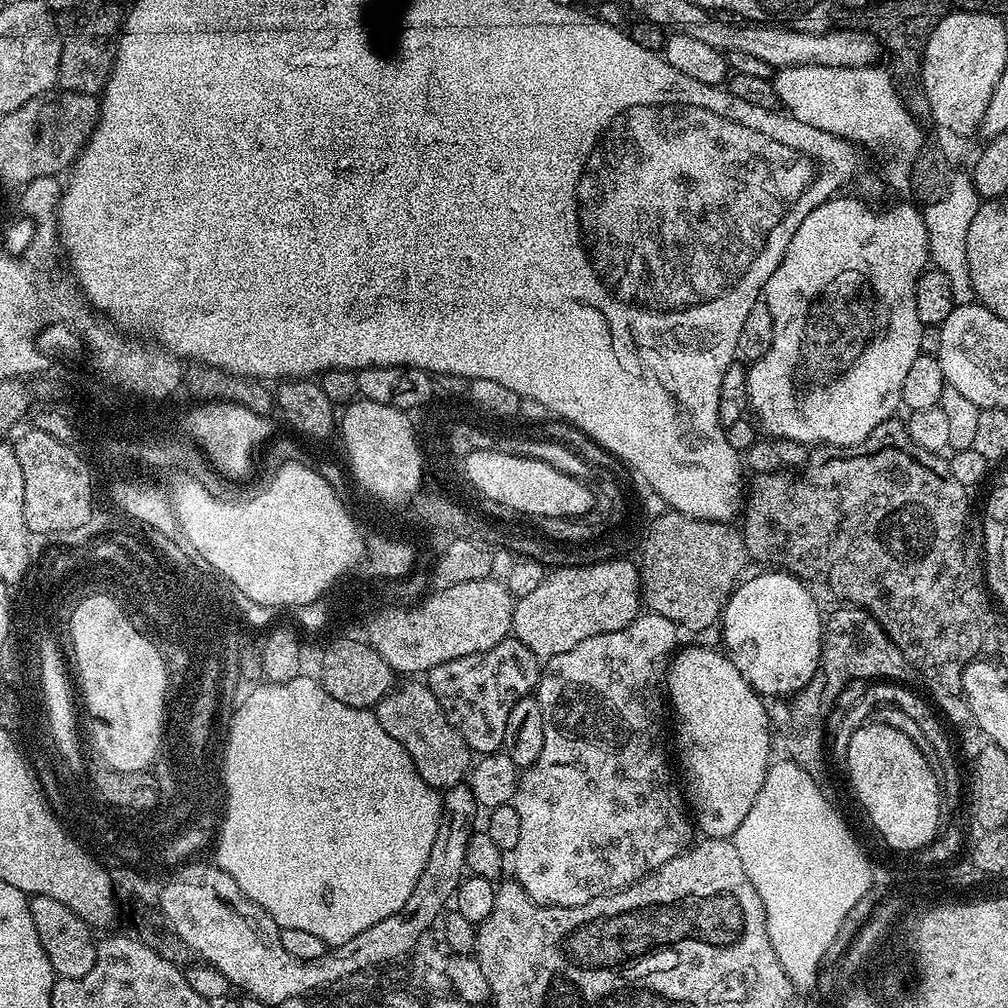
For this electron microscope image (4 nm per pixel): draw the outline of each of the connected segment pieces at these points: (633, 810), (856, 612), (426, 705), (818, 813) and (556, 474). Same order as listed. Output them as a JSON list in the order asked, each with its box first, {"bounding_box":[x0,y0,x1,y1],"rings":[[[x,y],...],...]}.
[{"bounding_box":[510,612,694,908],"rings":[[[648,612],[648,613],[647,613],[647,614],[641,614],[641,615],[639,615],[639,616],[637,616],[637,617],[636,617],[636,619],[634,619],[634,620],[631,620],[631,622],[630,622],[630,623],[628,623],[628,625],[626,625],[626,627],[624,627],[624,628],[623,628],[623,629],[622,629],[622,630],[614,630],[614,631],[613,631],[613,632],[607,632],[607,633],[606,633],[606,634],[594,634],[594,638],[586,638],[586,642],[578,642],[578,646],[574,646],[574,650],[566,650],[566,654],[554,654],[554,655],[553,655],[553,656],[550,656],[550,657],[547,657],[547,660],[546,660],[546,663],[545,663],[545,664],[544,664],[544,665],[543,665],[543,668],[542,668],[542,671],[541,671],[541,673],[540,673],[540,683],[539,683],[539,685],[538,685],[538,687],[537,687],[537,689],[536,689],[536,691],[535,691],[535,693],[534,693],[534,695],[535,695],[535,697],[536,697],[536,699],[537,699],[537,700],[539,700],[539,701],[540,701],[540,705],[541,705],[541,706],[542,706],[542,718],[543,718],[543,719],[544,719],[544,737],[543,737],[543,738],[542,738],[542,754],[538,754],[538,762],[534,762],[534,763],[533,763],[533,764],[531,764],[531,765],[530,765],[530,767],[528,767],[528,768],[527,768],[527,770],[526,770],[526,771],[525,771],[525,772],[524,772],[524,773],[523,773],[523,775],[521,775],[521,778],[520,778],[520,785],[519,785],[519,786],[518,786],[518,787],[516,787],[516,798],[515,798],[515,801],[514,801],[514,803],[515,803],[515,805],[516,805],[516,809],[517,809],[517,810],[518,810],[518,818],[522,818],[522,830],[521,830],[521,832],[519,832],[519,834],[518,834],[518,846],[517,846],[517,847],[516,847],[516,849],[514,849],[514,850],[513,850],[513,852],[511,852],[511,853],[510,853],[510,868],[511,868],[511,871],[512,871],[512,868],[513,868],[513,870],[514,870],[514,871],[516,871],[516,872],[513,872],[513,873],[514,873],[514,878],[515,878],[515,879],[516,879],[516,881],[517,881],[517,882],[519,882],[519,884],[520,884],[520,885],[521,885],[521,886],[522,886],[522,890],[523,890],[523,891],[524,891],[524,893],[526,893],[526,895],[527,895],[527,896],[528,896],[528,897],[530,897],[530,899],[531,899],[531,900],[533,900],[533,901],[534,901],[534,903],[536,903],[536,904],[538,904],[538,905],[541,905],[541,906],[543,906],[543,907],[546,907],[546,908],[573,908],[573,907],[574,907],[574,906],[578,906],[578,905],[579,905],[579,904],[585,904],[585,903],[586,903],[586,902],[590,902],[590,901],[591,901],[591,900],[593,900],[593,899],[594,899],[594,898],[598,898],[598,897],[599,897],[599,896],[604,896],[604,895],[606,895],[606,893],[607,893],[607,892],[618,892],[618,891],[620,891],[620,889],[621,889],[621,888],[628,888],[628,887],[630,887],[630,886],[631,886],[631,885],[632,885],[632,884],[636,884],[636,883],[637,883],[637,882],[639,882],[639,881],[640,881],[640,880],[643,880],[643,879],[644,879],[644,877],[646,877],[646,876],[648,876],[648,875],[650,875],[650,874],[651,874],[651,873],[652,873],[652,872],[656,872],[656,871],[657,871],[657,870],[659,870],[659,869],[660,869],[660,868],[661,868],[661,867],[662,867],[662,865],[663,865],[663,864],[665,864],[665,863],[666,863],[666,862],[670,862],[670,858],[674,858],[674,857],[675,857],[675,856],[676,856],[676,855],[677,855],[677,854],[679,854],[679,852],[683,852],[683,851],[684,851],[684,849],[685,849],[685,848],[687,848],[687,847],[689,847],[689,845],[691,845],[691,844],[692,844],[692,843],[693,843],[693,840],[694,840],[694,837],[692,837],[692,832],[693,832],[693,833],[694,833],[694,824],[693,824],[693,821],[692,821],[692,820],[691,820],[691,819],[690,819],[690,816],[689,816],[689,813],[688,813],[688,812],[687,812],[687,811],[686,811],[686,808],[685,808],[685,805],[684,805],[684,804],[683,804],[683,803],[682,803],[682,800],[681,800],[681,797],[680,797],[680,796],[679,796],[679,795],[678,795],[678,792],[677,792],[677,796],[678,796],[678,797],[676,797],[676,792],[675,792],[675,790],[674,790],[674,789],[672,789],[672,772],[671,772],[671,770],[670,770],[670,769],[668,769],[668,752],[667,752],[667,750],[666,750],[666,749],[664,749],[664,724],[663,724],[663,720],[664,720],[664,708],[665,708],[665,712],[666,712],[666,696],[665,696],[665,693],[664,693],[664,691],[665,691],[665,688],[666,688],[666,677],[667,677],[667,675],[668,675],[668,665],[669,665],[669,663],[670,663],[670,661],[671,661],[671,659],[672,659],[672,657],[673,657],[673,656],[675,656],[675,655],[676,655],[676,653],[677,653],[677,651],[678,651],[678,645],[679,645],[679,644],[680,644],[680,643],[681,643],[681,641],[680,641],[680,642],[679,642],[679,640],[680,640],[680,635],[682,635],[682,632],[681,632],[681,629],[680,629],[680,628],[679,628],[679,627],[678,627],[678,625],[676,625],[676,624],[675,624],[675,623],[674,623],[674,622],[670,622],[670,618],[662,618],[662,617],[661,617],[661,616],[659,616],[659,615],[658,615],[658,614],[654,614],[654,613],[653,613],[653,612]]]},{"bounding_box":[819,606,916,698],"rings":[[[836,606],[836,609],[833,610],[832,613],[827,613],[826,619],[823,621],[823,640],[821,642],[821,654],[820,654],[820,665],[819,667],[822,669],[822,676],[824,674],[824,680],[828,685],[826,685],[826,691],[828,695],[832,698],[836,698],[840,691],[843,690],[844,687],[847,686],[848,683],[851,682],[851,680],[864,680],[863,682],[892,682],[892,681],[898,681],[901,683],[909,683],[910,679],[913,678],[914,675],[916,675],[916,669],[913,667],[911,663],[909,663],[907,657],[902,654],[898,650],[898,646],[896,643],[893,642],[892,639],[889,638],[888,635],[883,632],[881,629],[881,626],[867,611],[864,609],[855,607],[855,606]]]},{"bounding_box":[374,683,474,790],"rings":[[[427,683],[404,684],[393,687],[391,692],[376,703],[374,709],[378,722],[382,722],[382,730],[394,738],[408,751],[410,758],[416,763],[422,782],[426,782],[437,790],[447,790],[461,783],[469,775],[474,763],[474,753],[468,744],[446,722],[446,714],[442,714],[442,706],[438,706],[438,698],[428,689]]]},{"bounding_box":[734,763,868,990],"rings":[[[773,763],[762,782],[762,790],[758,790],[758,798],[750,814],[742,818],[742,826],[738,826],[734,837],[738,858],[742,858],[742,866],[746,866],[750,882],[754,882],[754,890],[758,890],[758,898],[762,898],[770,944],[774,946],[774,952],[778,954],[790,980],[801,990],[815,986],[824,955],[845,931],[840,924],[844,912],[852,907],[857,896],[868,886],[868,866],[840,820],[821,800],[817,789],[814,778],[810,778],[810,774],[803,772],[797,764]]]},{"bounding_box":[466,447,589,513],"rings":[[[495,447],[472,452],[466,458],[466,471],[477,480],[480,488],[485,488],[488,496],[504,499],[511,506],[527,512],[563,513],[583,511],[589,507],[589,496],[585,484],[558,470],[554,466],[545,466],[540,460],[527,460],[506,454]]]}]

